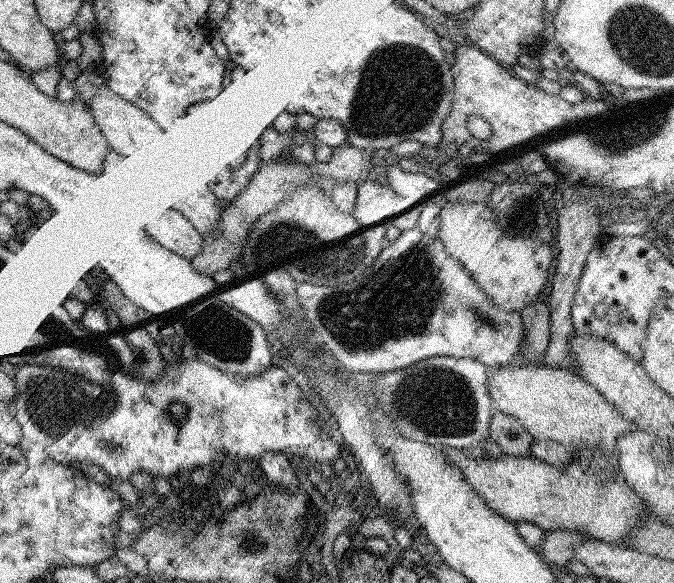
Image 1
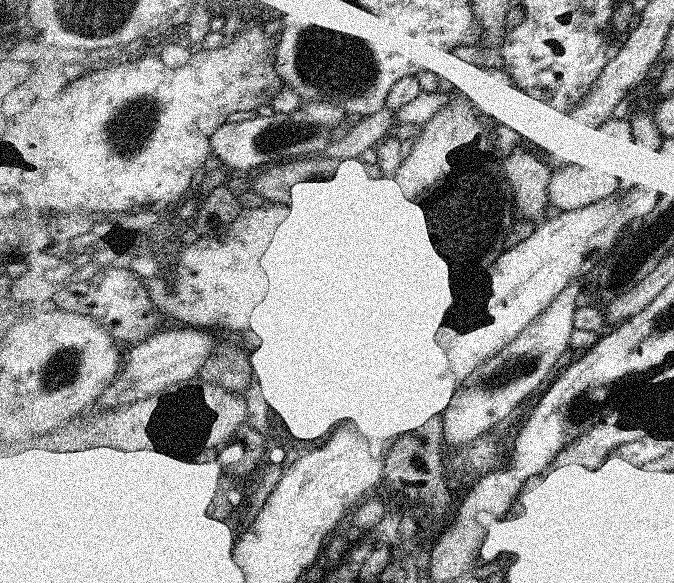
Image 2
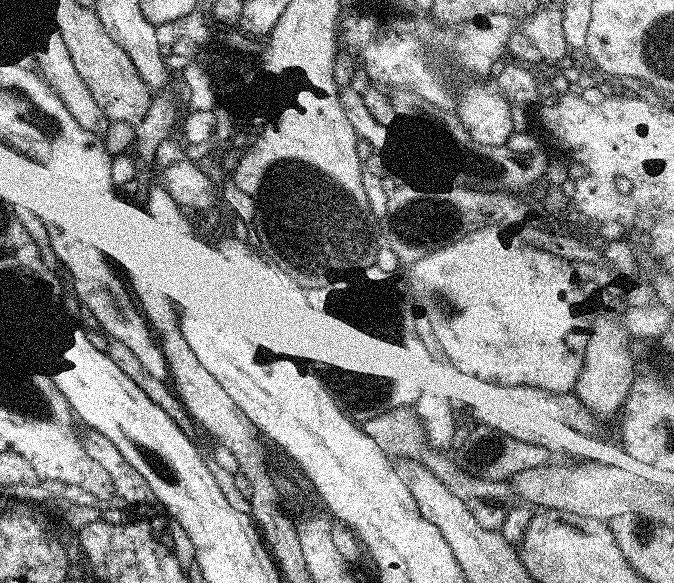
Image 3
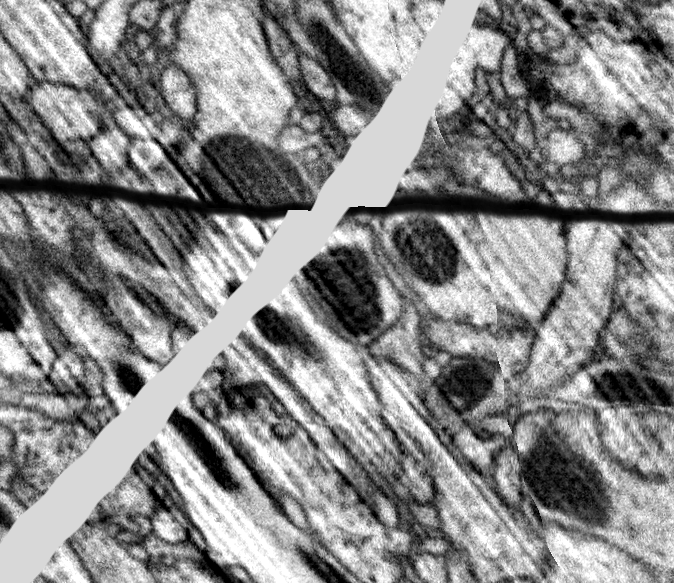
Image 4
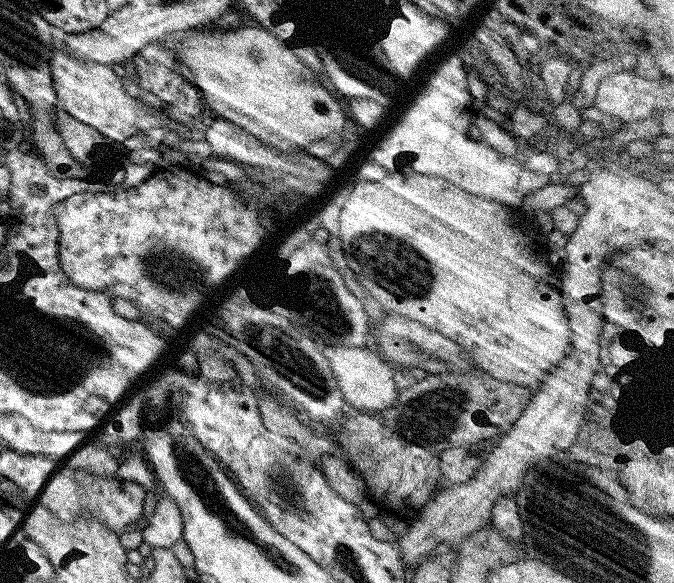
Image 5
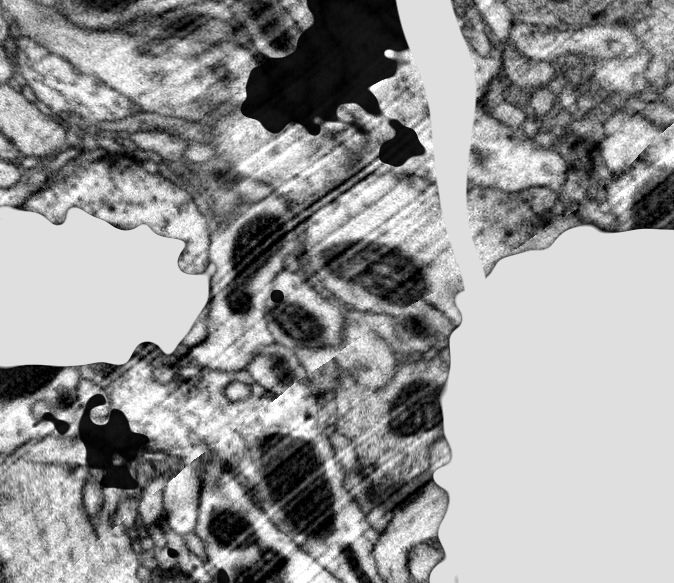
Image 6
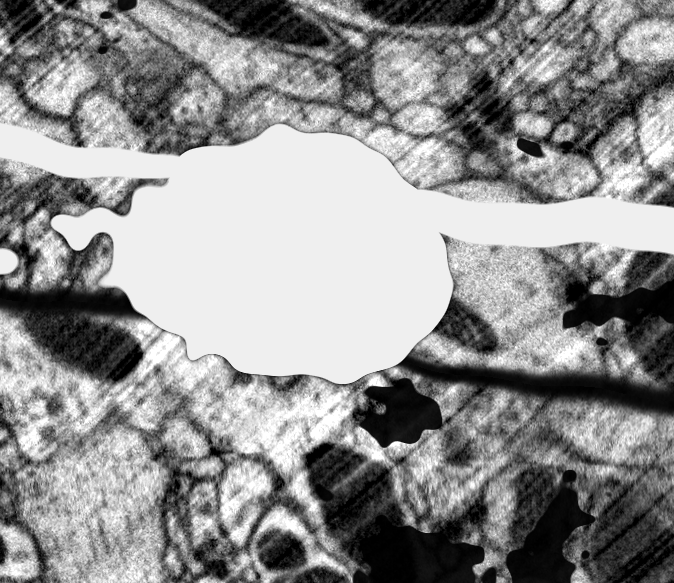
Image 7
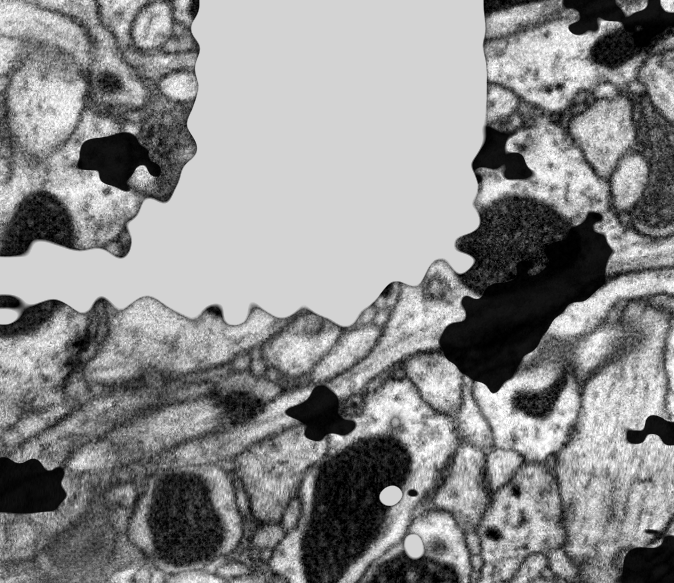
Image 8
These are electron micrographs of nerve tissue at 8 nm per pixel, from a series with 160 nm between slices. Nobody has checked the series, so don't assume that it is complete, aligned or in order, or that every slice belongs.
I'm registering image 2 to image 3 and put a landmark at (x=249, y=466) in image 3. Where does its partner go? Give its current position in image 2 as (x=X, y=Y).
(x=466, y=433)

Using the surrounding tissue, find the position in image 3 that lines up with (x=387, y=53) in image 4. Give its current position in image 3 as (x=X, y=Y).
(x=449, y=87)

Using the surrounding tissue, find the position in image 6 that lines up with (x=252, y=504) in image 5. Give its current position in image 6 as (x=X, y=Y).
(x=260, y=498)

